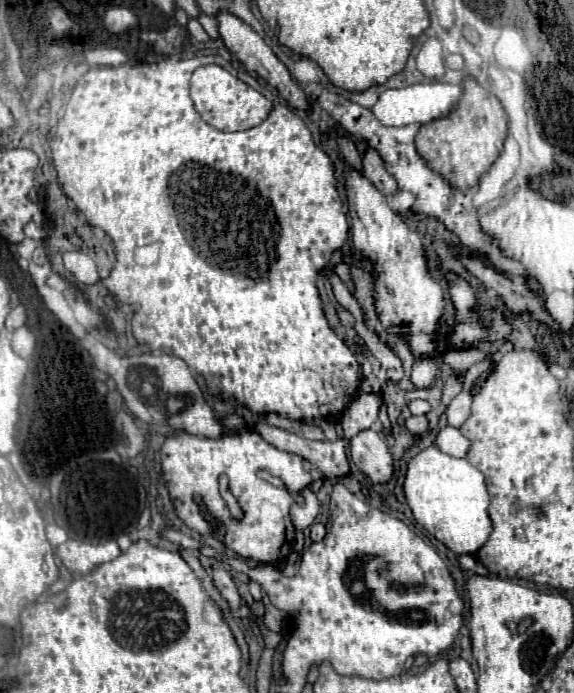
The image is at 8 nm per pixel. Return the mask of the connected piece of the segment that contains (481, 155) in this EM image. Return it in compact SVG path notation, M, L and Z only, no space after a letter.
M466 81L458 107L448 117L420 127L416 135L416 151L428 163L428 167L444 175L444 179L448 179L452 187L466 191L470 187L476 187L478 179L498 159L502 143L506 139L506 123L508 119L500 101L474 81Z

